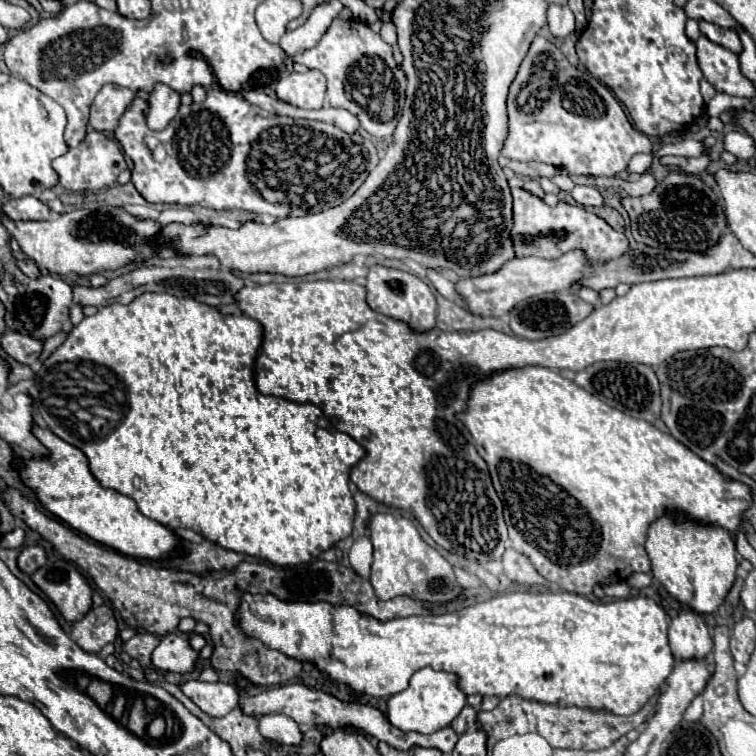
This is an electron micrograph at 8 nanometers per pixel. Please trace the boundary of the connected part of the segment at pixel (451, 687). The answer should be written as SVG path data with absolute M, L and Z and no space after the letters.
M424 667L412 675L406 691L400 691L388 699L386 717L394 727L402 731L434 733L442 727L448 727L464 705L466 705L466 695L456 687L456 677L452 673L442 673Z

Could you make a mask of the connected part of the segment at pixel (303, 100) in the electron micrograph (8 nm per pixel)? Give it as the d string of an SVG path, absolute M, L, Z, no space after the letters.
M308 69L306 73L290 73L278 81L276 95L294 107L322 109L326 99L326 77L322 77L316 69Z

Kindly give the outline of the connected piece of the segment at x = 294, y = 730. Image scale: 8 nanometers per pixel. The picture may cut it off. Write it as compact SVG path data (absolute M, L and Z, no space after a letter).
M264 715L258 719L258 725L260 725L260 733L270 741L276 741L280 745L302 743L300 725L286 715Z

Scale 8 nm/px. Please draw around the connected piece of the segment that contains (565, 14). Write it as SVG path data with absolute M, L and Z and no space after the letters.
M550 5L548 25L554 37L568 37L574 31L574 13L568 5Z

